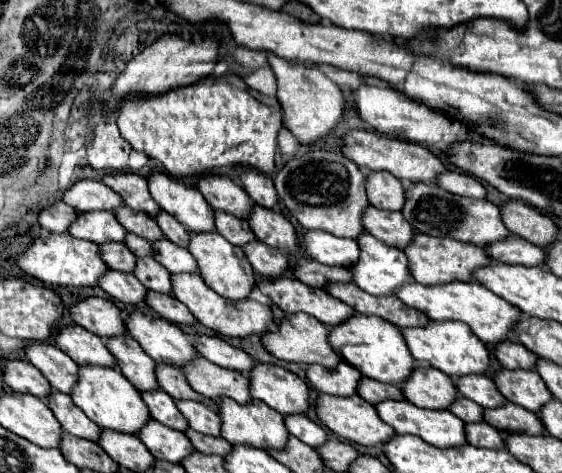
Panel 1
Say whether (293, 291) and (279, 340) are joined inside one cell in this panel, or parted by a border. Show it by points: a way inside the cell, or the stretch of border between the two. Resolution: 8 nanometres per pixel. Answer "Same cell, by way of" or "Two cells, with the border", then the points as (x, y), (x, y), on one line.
Two cells, with the border (287, 314), (294, 314), (297, 312), (309, 314), (309, 316), (317, 318), (319, 322), (322, 322), (326, 327), (329, 328)

